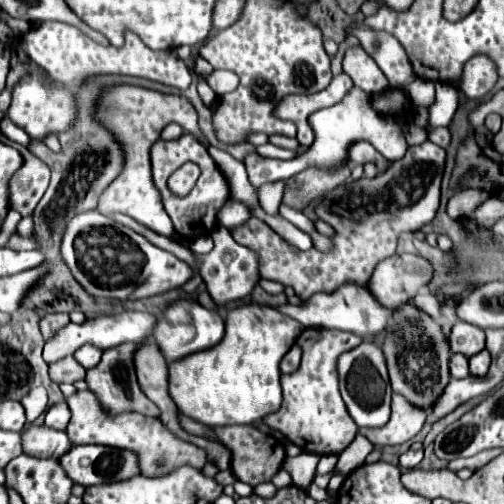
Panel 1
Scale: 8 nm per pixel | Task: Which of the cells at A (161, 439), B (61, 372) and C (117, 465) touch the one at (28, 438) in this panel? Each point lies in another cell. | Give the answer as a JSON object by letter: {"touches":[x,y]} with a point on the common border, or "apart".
{"A":{"touches":[69,438]},"B":"apart","C":{"touches":[66,453]}}

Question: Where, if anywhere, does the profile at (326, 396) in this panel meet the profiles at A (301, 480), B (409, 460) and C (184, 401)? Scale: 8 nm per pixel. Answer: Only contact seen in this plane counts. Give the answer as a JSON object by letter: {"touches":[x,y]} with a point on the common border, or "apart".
{"A":{"touches":[312,452]},"B":"apart","C":{"touches":[282,399]}}

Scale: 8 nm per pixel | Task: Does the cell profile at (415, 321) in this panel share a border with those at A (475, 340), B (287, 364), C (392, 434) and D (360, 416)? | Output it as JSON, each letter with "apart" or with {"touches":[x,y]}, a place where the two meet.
{"A":{"touches":[449,344]},"B":"apart","C":{"touches":[410,403]},"D":{"touches":[387,370]}}

